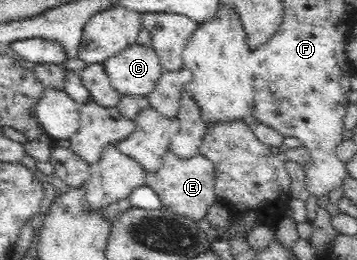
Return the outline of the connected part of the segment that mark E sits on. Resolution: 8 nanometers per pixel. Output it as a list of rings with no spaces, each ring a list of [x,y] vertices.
[[[168,149],[163,155],[163,167],[155,173],[146,172],[146,184],[157,194],[162,207],[193,221],[201,221],[215,203],[214,165],[198,152],[190,158],[179,158]]]

